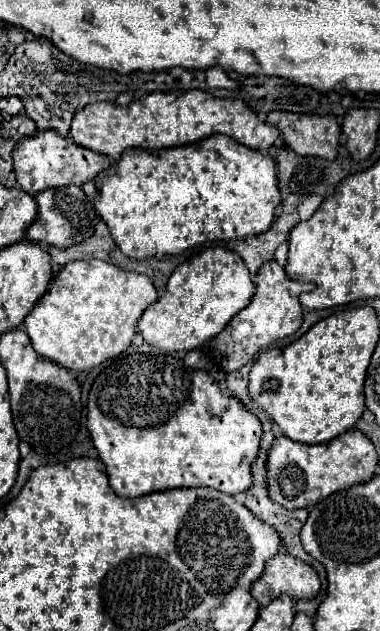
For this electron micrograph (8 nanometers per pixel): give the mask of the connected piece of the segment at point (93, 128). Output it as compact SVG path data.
M190 90L180 96L152 92L132 101L128 106L118 106L114 102L94 102L76 112L70 128L70 138L78 146L106 154L116 162L126 148L162 150L172 146L188 146L212 134L226 134L248 148L268 150L280 132L276 126L260 122L256 114L244 104L244 100L216 98L204 90Z

